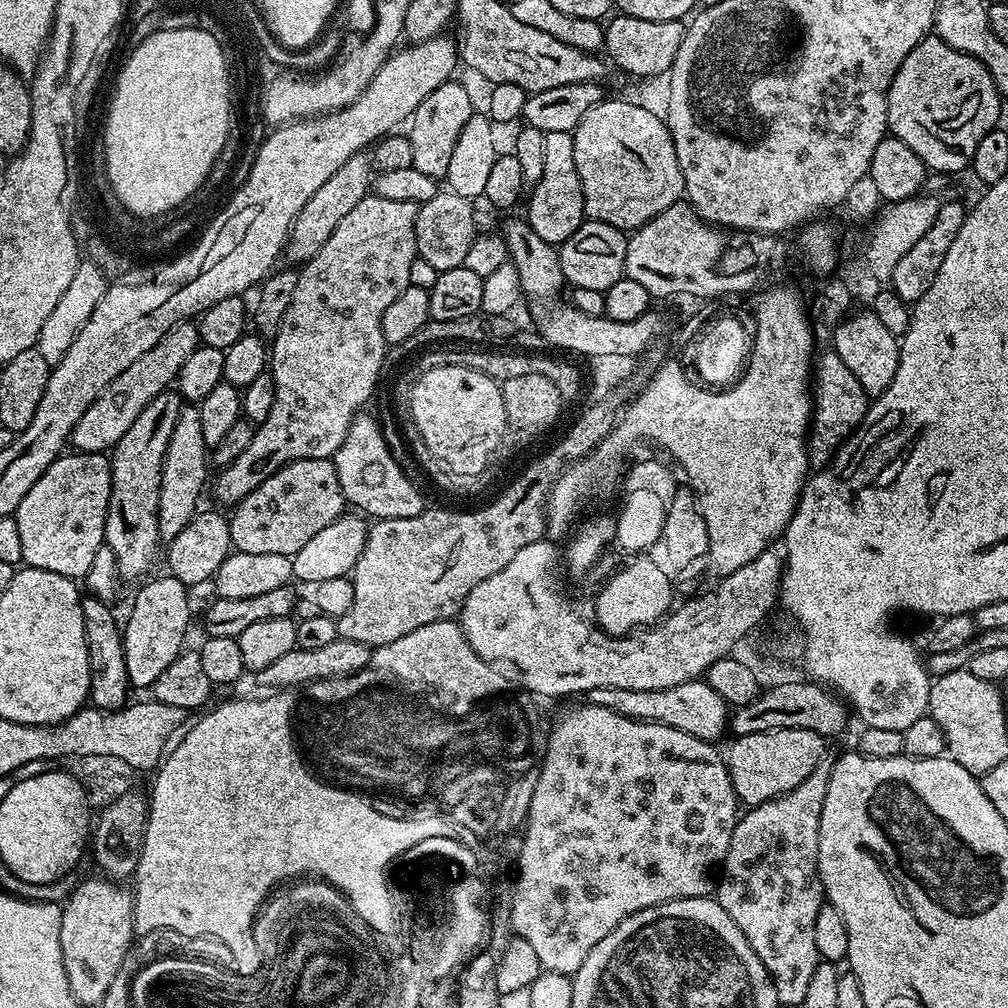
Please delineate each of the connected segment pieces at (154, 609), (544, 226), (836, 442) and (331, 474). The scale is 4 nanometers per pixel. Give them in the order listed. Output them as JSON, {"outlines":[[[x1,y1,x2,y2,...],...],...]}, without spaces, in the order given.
{"outlines":[[[170,574,163,575,153,575,137,587,141,588,132,600,132,613,128,616,128,624,126,620,122,628,126,674,133,689,151,689,158,674,162,674,162,670,166,670,166,666,170,666,170,662,174,662,174,658,178,658,185,647,189,589,182,582,178,582,178,578]],[[546,132,544,133,544,169,542,178,538,178,536,184,531,185,528,200,528,213,526,219,528,225,542,238,542,242,550,242,554,246,562,245,578,226,583,224,584,195,582,194,582,182,578,178,578,166,574,166,574,142,573,133,570,132]],[[831,350,819,353,814,364,814,403,808,429,808,462,813,469,827,468,836,456,836,451,847,442,856,427,868,413,870,398,862,390,858,378,846,367,846,362]],[[295,460,279,468,231,509,228,525,235,551,293,557,325,526,345,515,346,501,331,460]]]}

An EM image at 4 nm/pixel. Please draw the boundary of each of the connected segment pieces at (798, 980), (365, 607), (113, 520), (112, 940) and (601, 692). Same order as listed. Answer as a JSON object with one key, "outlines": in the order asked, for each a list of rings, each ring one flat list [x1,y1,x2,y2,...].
{"outlines":[[[831,759,821,760,806,782,757,808,748,808,745,816,743,813,737,819,734,834,730,838,730,850,726,850,726,858,718,869,718,883,714,888,714,898,722,910,734,918,746,942,750,942,754,954,758,954,766,966,768,976,776,988,776,996,784,1006,798,1006,804,1001,810,978,822,963,818,946,814,946,814,918,818,918,818,910,825,904,826,897,816,867,822,806,826,802,832,765]],[[545,456,532,468,521,471,517,480,493,504,477,512,451,512,448,508,428,506,414,518,376,520,369,527,366,546,350,573,354,582,354,603,346,614,335,617,337,637,362,642,375,650,386,646,386,642,403,638,410,630,418,630,418,626,453,619,478,582,486,582,486,578,498,574,502,566,510,566,510,558,514,558,522,546,545,539,548,494,556,477,565,471,562,462,550,462,548,458,550,456]],[[167,390,158,393,111,449,112,497,106,510,104,542,114,554,116,574,121,581,143,581,153,571,151,568,156,555,159,552,161,555,160,487,166,450,170,446,181,407,182,397,179,392]],[[107,878,99,879,77,883,60,914,60,945,66,982,70,982,70,990,81,1006,98,1006,104,1001,110,982,114,982,122,962,129,959,128,947,134,937,133,893]],[[699,678,681,685,672,686,669,689,658,690,617,690,613,687,599,687,584,694,585,701,589,704,600,704,622,714,627,720,645,720,651,724,670,726,674,730,682,730,682,734,690,734,699,740,709,742,719,741,719,736,726,732,730,724,730,706,716,691,710,690,707,679]]]}

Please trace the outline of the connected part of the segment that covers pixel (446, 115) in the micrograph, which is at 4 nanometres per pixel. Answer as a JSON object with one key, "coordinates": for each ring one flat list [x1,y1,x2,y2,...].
{"coordinates":[[449,82,438,86,438,90,434,90,434,94,426,94,426,98,422,98,419,106,412,111,410,117,412,129,407,129,406,134,410,138,410,147,414,150,412,167,422,170,422,174,430,174,437,178,447,177,450,153,454,150,454,142,458,142,458,134,462,134,462,126,466,126,466,122,474,115,471,94,462,85,456,83]]}

